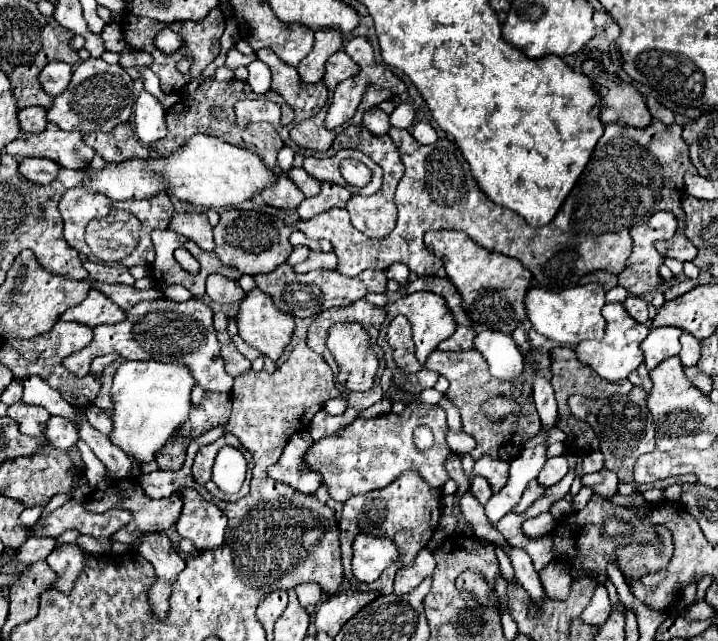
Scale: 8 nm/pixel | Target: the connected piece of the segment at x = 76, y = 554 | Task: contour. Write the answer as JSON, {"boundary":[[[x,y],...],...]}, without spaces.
{"boundary":[[[60,543],[46,557],[46,561],[60,575],[60,579],[56,583],[52,583],[52,587],[66,593],[72,589],[74,581],[78,579],[80,571],[84,569],[84,551],[76,543]]]}

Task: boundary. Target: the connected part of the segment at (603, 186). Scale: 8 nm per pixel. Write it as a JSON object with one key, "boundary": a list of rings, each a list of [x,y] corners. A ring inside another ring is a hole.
{"boundary":[[[656,119],[652,121],[650,127],[646,127],[642,131],[638,131],[634,127],[628,129],[628,127],[618,127],[618,125],[606,125],[604,135],[600,137],[600,141],[592,153],[590,163],[586,165],[584,173],[580,175],[576,187],[570,191],[570,195],[564,201],[558,215],[548,225],[534,229],[518,213],[492,203],[478,189],[478,185],[474,187],[474,177],[470,173],[468,161],[462,157],[462,153],[454,145],[454,141],[438,139],[434,145],[422,145],[406,129],[392,129],[388,135],[392,137],[394,143],[404,143],[404,167],[406,167],[404,177],[400,179],[398,191],[394,195],[394,201],[398,207],[398,225],[394,227],[392,233],[388,233],[382,239],[370,239],[364,233],[360,233],[358,229],[354,229],[354,225],[350,223],[348,211],[344,211],[344,209],[326,211],[324,215],[316,215],[309,220],[299,219],[297,222],[298,229],[309,239],[330,239],[330,243],[334,245],[334,253],[338,255],[336,271],[340,271],[342,275],[348,275],[348,277],[356,277],[366,269],[384,271],[394,263],[404,263],[412,273],[416,273],[420,277],[434,275],[442,267],[442,261],[436,259],[430,251],[426,251],[426,245],[422,241],[424,233],[430,229],[458,229],[458,231],[468,233],[468,237],[476,245],[482,245],[488,251],[496,251],[496,253],[518,259],[532,273],[532,277],[538,281],[538,285],[542,289],[550,289],[550,291],[562,291],[566,287],[574,287],[580,277],[584,277],[586,273],[598,271],[598,269],[618,275],[624,271],[626,259],[633,248],[630,229],[634,225],[642,223],[644,219],[648,219],[650,215],[654,215],[656,211],[662,211],[662,209],[672,211],[676,217],[684,215],[684,211],[680,207],[680,199],[684,197],[684,179],[682,177],[684,177],[684,173],[694,171],[694,165],[688,157],[688,145],[682,139],[680,125],[674,123],[674,125],[666,127]]]}

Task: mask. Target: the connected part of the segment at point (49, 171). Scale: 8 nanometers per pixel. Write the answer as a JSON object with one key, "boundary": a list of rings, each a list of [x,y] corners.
{"boundary":[[[22,159],[18,171],[38,185],[50,185],[58,177],[58,163],[50,159]]]}

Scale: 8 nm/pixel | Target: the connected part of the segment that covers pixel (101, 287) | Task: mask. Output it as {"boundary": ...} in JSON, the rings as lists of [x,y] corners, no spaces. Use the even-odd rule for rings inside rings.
{"boundary":[[[92,281],[92,287],[98,289],[100,293],[104,293],[110,301],[114,301],[124,311],[134,307],[138,301],[162,297],[162,293],[154,287],[152,289],[136,289],[132,285],[108,285],[108,283],[96,283],[96,281]]]}

